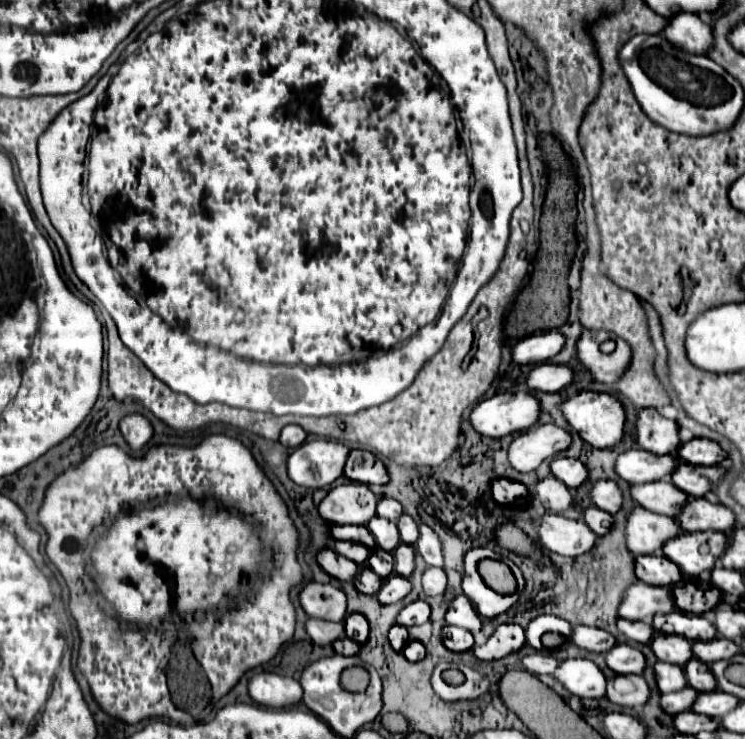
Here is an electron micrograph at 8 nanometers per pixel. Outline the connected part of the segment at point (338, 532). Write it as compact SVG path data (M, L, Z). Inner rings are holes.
M329 525L329 535L335 541L349 539L367 547L375 547L375 543L371 543L371 535L367 535L367 527L363 525Z

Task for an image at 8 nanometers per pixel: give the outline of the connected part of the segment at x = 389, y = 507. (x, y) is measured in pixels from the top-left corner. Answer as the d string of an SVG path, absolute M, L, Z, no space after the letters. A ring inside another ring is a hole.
M379 497L379 503L377 503L377 515L379 517L385 517L385 519L391 519L391 521L395 521L395 519L399 519L399 515L401 515L401 503L399 501L395 501L395 499L391 499L391 497Z

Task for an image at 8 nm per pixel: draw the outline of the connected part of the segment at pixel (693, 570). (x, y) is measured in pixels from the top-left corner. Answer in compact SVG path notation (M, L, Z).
M699 531L699 533L679 533L663 545L663 555L671 559L683 575L697 577L703 571L711 571L723 547L727 545L725 533Z

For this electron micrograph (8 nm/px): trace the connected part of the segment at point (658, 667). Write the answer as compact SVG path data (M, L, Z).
M657 661L653 669L655 669L657 687L659 687L661 693L679 691L679 689L683 689L687 685L687 681L683 679L683 667L679 667L679 665Z

